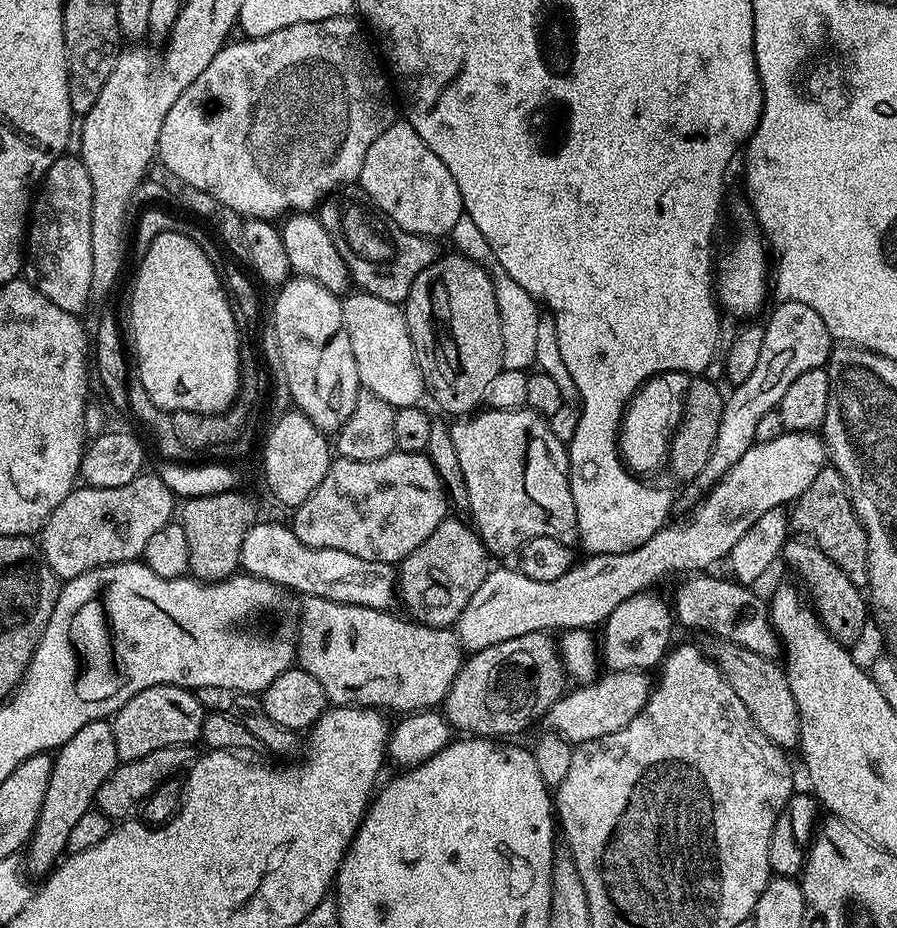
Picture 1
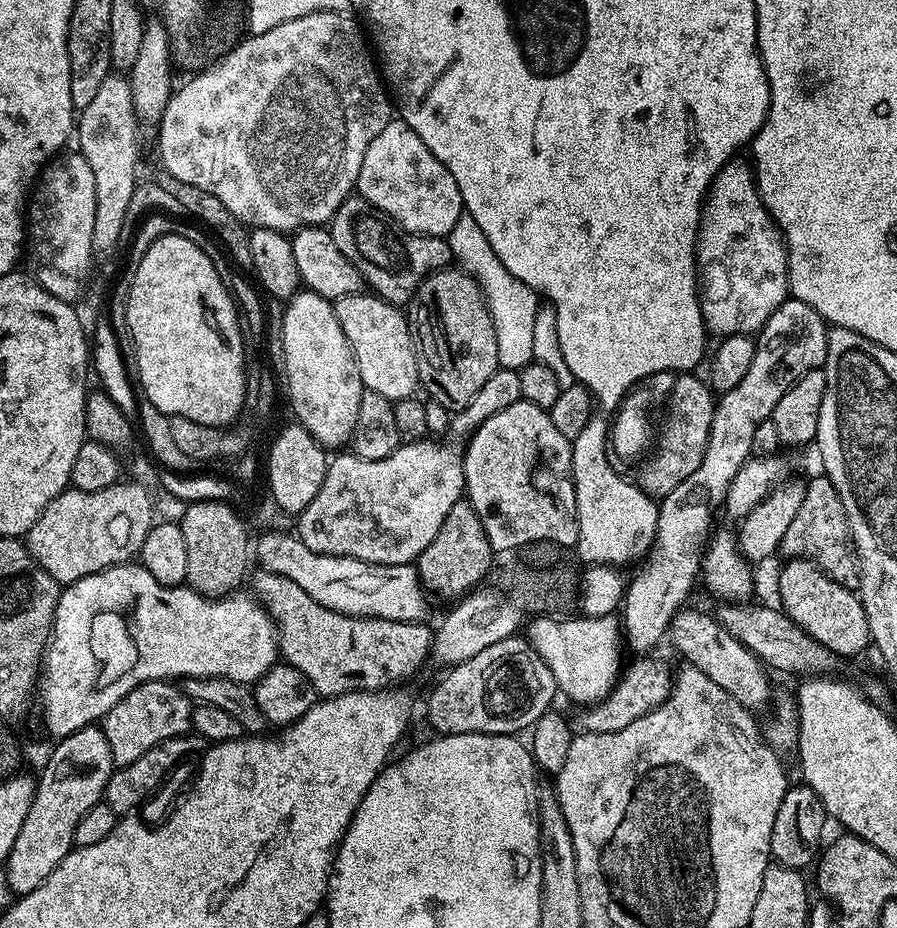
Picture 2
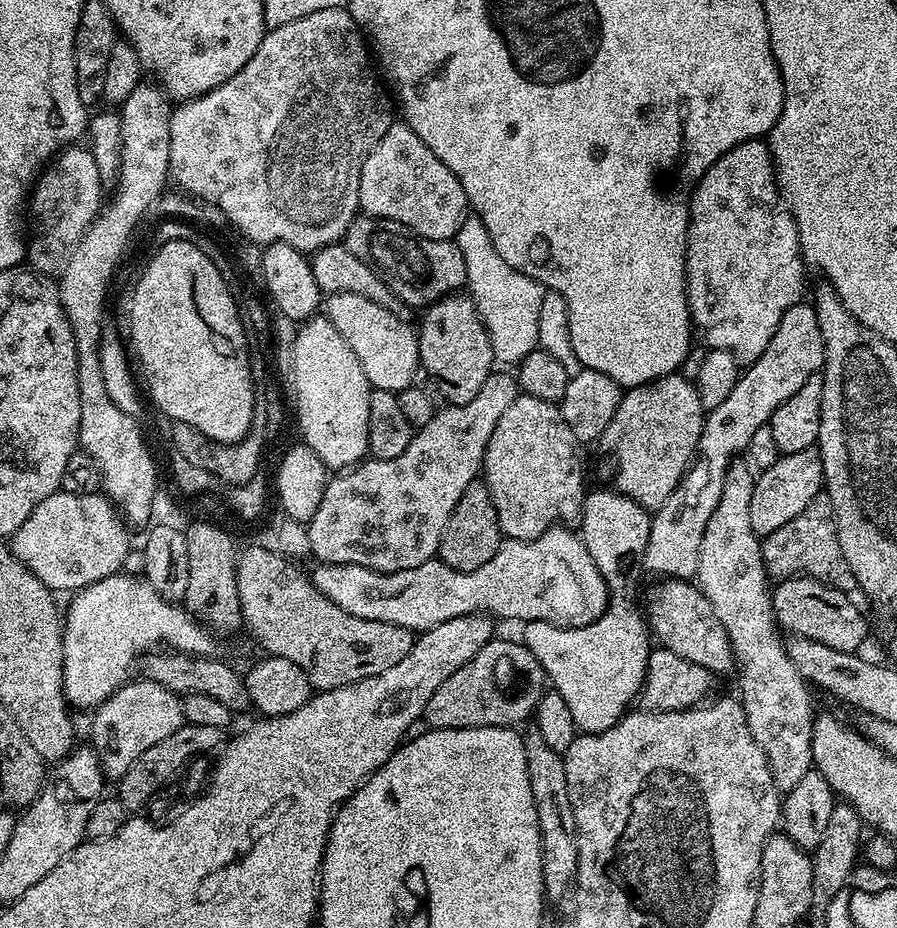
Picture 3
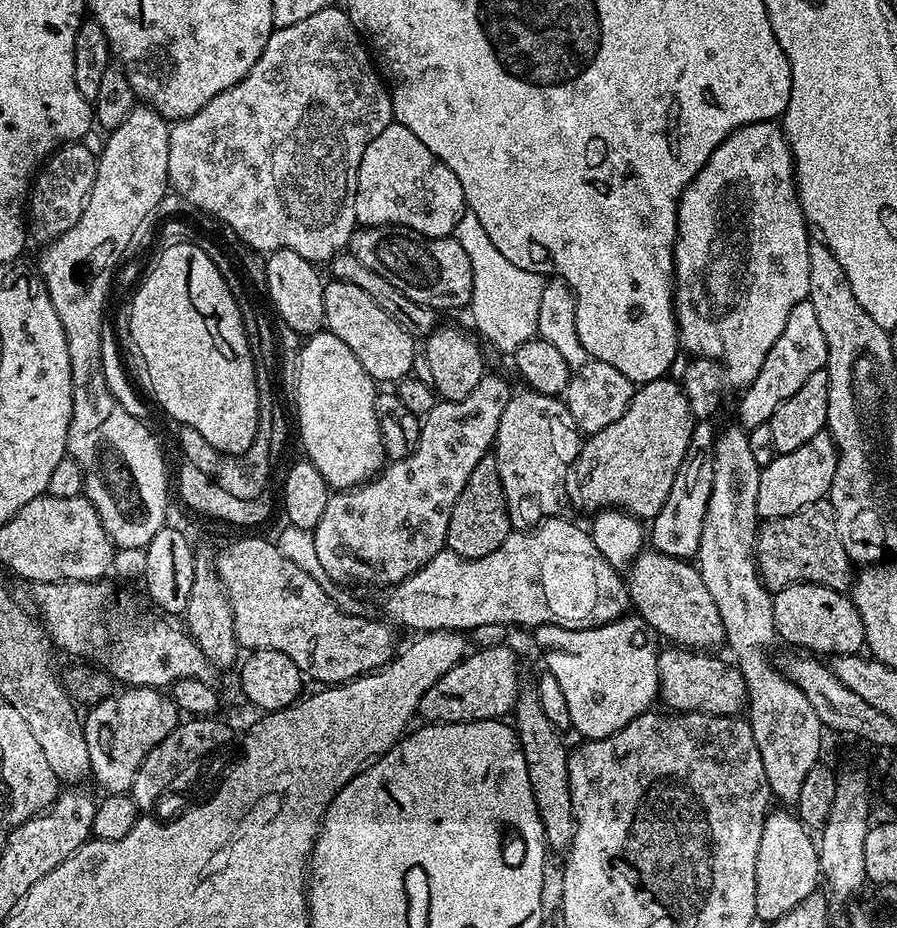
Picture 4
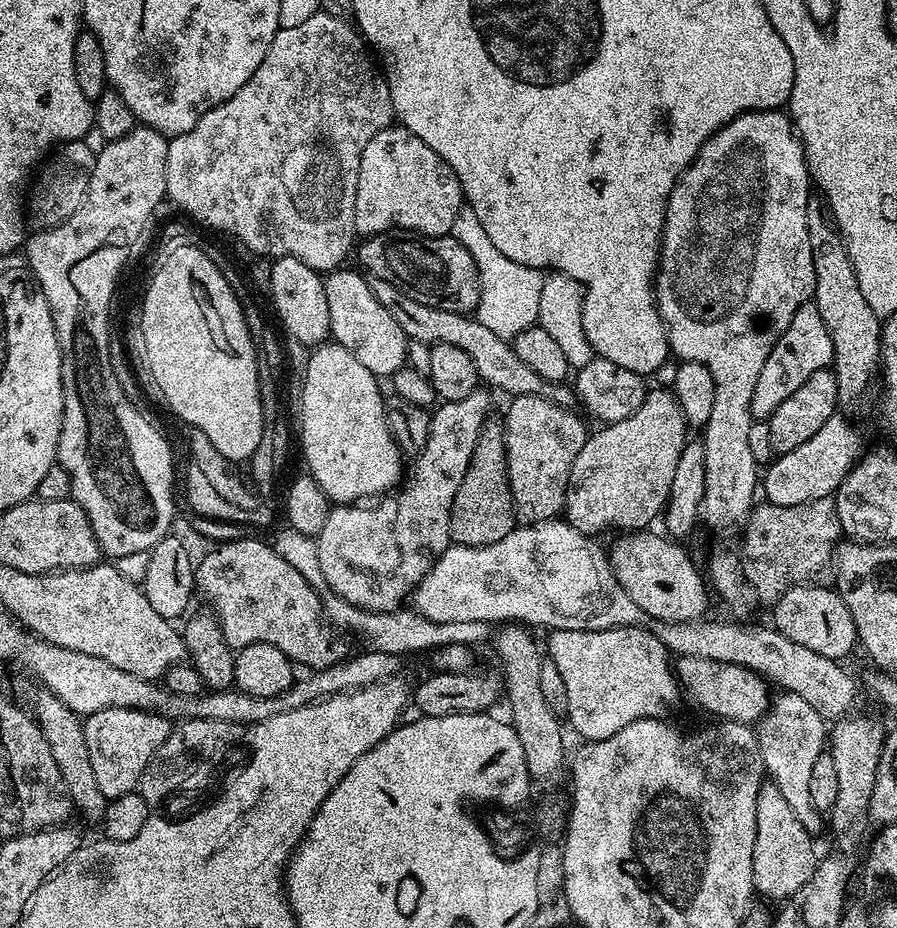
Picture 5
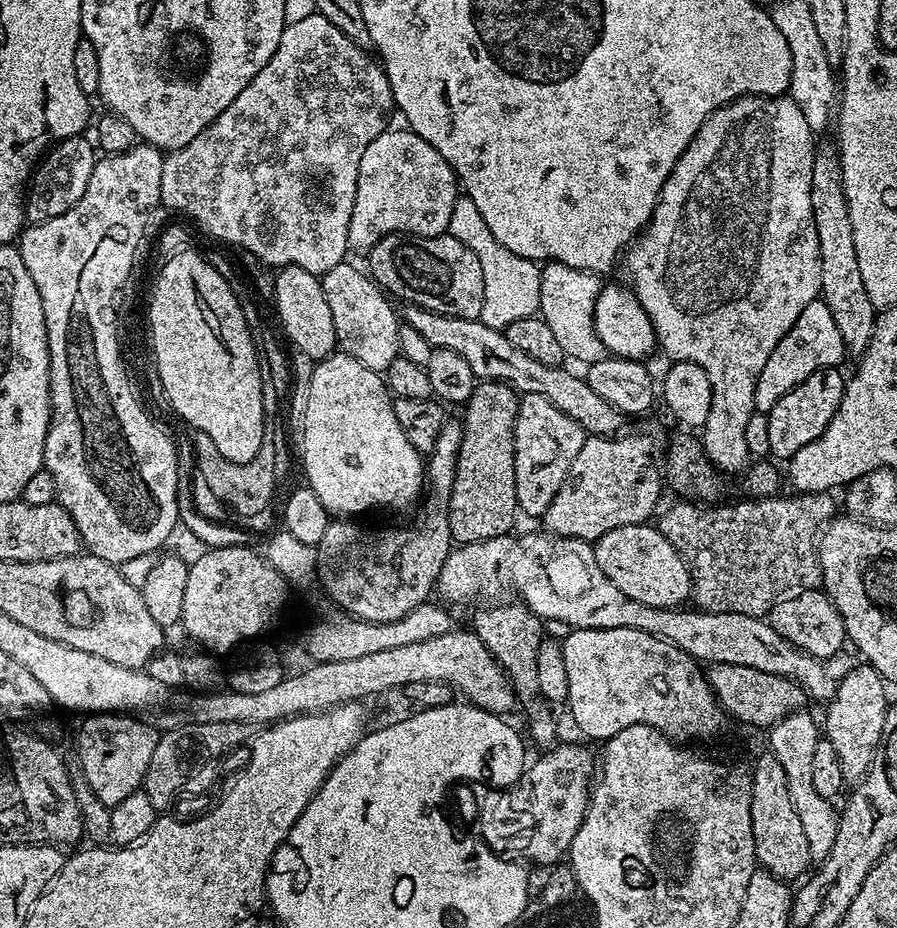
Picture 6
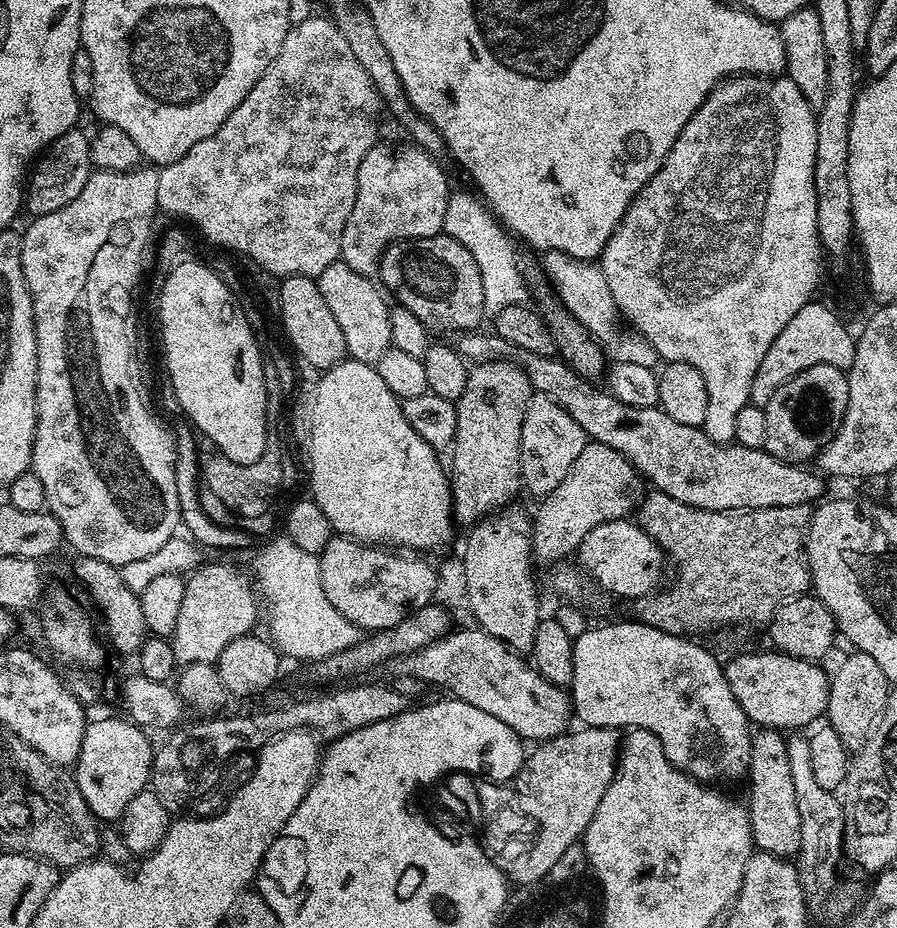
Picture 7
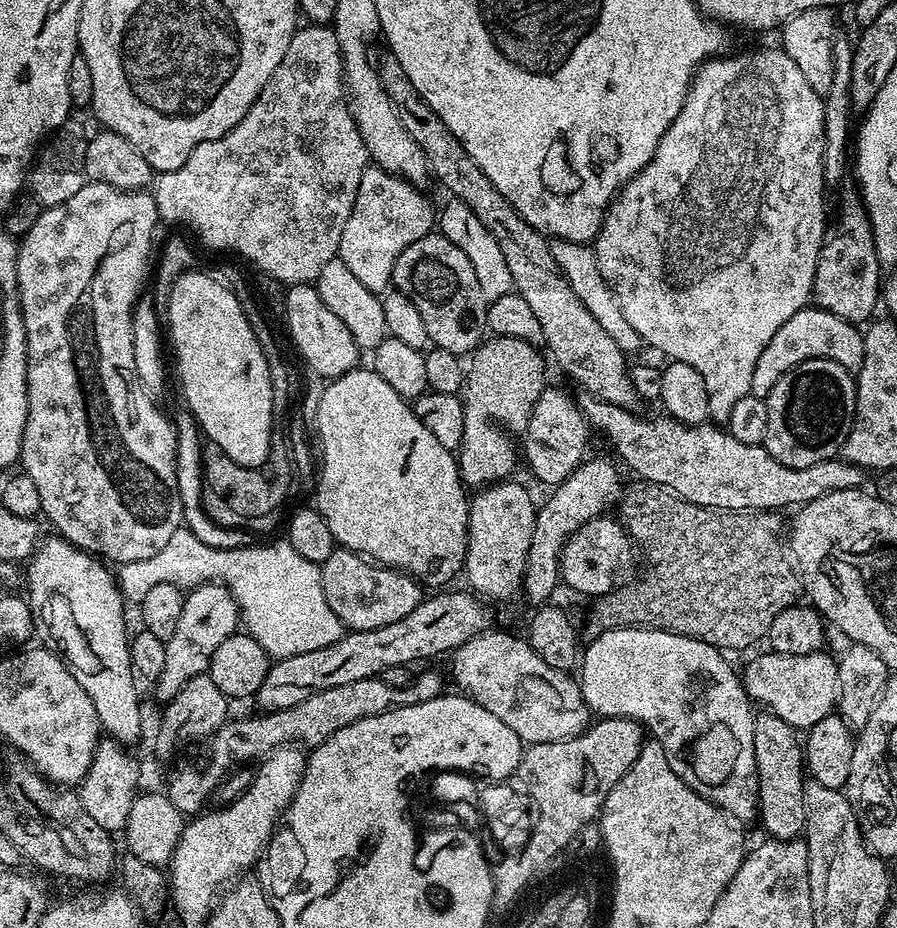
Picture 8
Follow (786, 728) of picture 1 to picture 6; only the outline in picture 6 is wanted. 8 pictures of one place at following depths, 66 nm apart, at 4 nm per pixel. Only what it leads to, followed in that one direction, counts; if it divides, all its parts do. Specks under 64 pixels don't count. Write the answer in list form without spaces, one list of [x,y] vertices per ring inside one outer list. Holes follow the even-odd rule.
[[[651,523],[635,524],[634,526],[618,526],[618,530],[610,530],[610,534],[602,534],[602,538],[594,541],[598,566],[602,566],[602,574],[626,594],[626,598],[634,598],[634,602],[642,602],[646,606],[655,608],[679,609],[683,600],[687,601],[692,594],[692,574],[688,571],[688,564],[674,550],[672,543],[662,535],[659,527]]]

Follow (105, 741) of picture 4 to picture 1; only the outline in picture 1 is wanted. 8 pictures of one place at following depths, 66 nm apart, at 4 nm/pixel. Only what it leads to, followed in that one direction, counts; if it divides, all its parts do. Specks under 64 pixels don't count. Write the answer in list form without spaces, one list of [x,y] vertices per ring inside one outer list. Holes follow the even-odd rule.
[[[176,684],[150,686],[134,694],[134,698],[123,704],[110,720],[117,761],[137,760],[150,754],[150,750],[171,744],[195,745],[200,740],[200,726],[205,715],[206,709],[196,699],[195,691]]]

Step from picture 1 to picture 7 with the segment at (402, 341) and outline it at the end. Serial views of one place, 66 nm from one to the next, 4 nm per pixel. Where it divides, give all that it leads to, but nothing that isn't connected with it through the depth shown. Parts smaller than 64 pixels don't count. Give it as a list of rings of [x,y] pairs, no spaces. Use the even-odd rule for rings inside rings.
[[[338,259],[326,266],[326,270],[315,277],[315,282],[326,301],[326,307],[334,314],[346,338],[347,355],[363,364],[375,366],[378,358],[382,358],[382,354],[386,354],[386,350],[392,347],[390,304],[384,301],[385,293],[378,287],[377,281],[371,276],[358,274],[358,270],[350,270],[344,260]]]

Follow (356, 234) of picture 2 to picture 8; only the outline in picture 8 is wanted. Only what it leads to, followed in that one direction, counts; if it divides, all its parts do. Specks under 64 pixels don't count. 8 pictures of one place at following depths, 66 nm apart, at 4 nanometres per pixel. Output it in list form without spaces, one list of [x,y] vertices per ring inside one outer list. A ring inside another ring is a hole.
[[[433,230],[418,238],[418,242],[410,242],[410,246],[398,254],[391,287],[412,297],[414,306],[418,306],[418,314],[422,314],[429,341],[435,347],[464,358],[480,347],[488,326],[486,314],[490,300],[482,290],[480,277],[474,274],[470,258],[466,258],[450,238]]]

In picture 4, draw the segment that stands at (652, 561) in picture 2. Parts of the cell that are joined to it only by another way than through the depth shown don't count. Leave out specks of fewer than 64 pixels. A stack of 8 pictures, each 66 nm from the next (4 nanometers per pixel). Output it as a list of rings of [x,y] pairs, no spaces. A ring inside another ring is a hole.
[[[807,299],[798,302],[798,306],[790,310],[790,318],[786,318],[786,327],[783,328],[782,334],[778,334],[778,342],[770,346],[770,354],[766,354],[762,370],[758,370],[754,382],[750,382],[750,386],[739,393],[740,405],[736,408],[737,414],[740,415],[739,427],[747,430],[768,423],[774,410],[778,410],[778,406],[782,406],[782,402],[786,402],[786,398],[790,398],[794,390],[802,387],[802,382],[806,382],[810,374],[821,371],[827,363],[826,338],[818,327],[814,306],[810,306]],[[694,442],[686,450],[686,458],[674,478],[674,486],[670,486],[670,498],[666,498],[662,510],[650,521],[650,544],[655,551],[673,556],[678,560],[688,560],[695,557],[698,546],[702,542],[702,522],[706,518],[706,506],[710,502],[710,490],[714,486],[714,466],[712,454],[707,447],[699,448]]]

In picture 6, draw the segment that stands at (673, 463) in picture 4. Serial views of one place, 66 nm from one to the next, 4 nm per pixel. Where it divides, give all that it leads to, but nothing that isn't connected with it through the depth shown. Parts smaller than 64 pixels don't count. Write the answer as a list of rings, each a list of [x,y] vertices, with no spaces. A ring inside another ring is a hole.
[[[636,432],[633,436],[624,435],[588,436],[585,439],[582,450],[578,450],[578,458],[570,462],[570,470],[558,494],[554,494],[554,502],[550,502],[550,506],[544,511],[543,531],[554,536],[594,542],[602,538],[602,534],[618,530],[618,526],[646,524],[653,519],[657,511],[656,503],[660,500],[660,480],[662,484],[662,468],[661,465],[660,468],[656,465],[656,459],[659,456],[661,459],[662,456],[662,444],[644,432]]]

